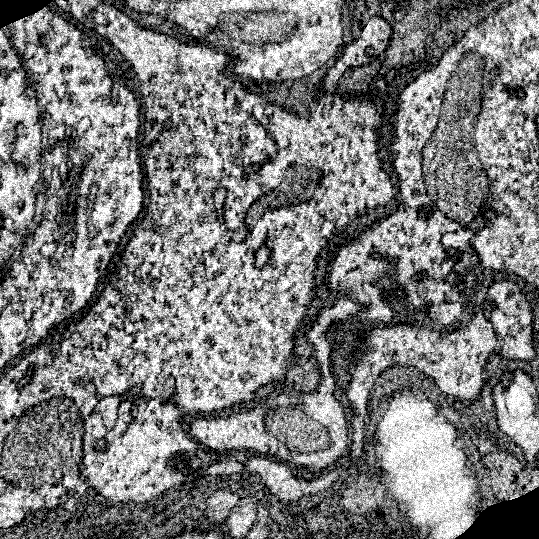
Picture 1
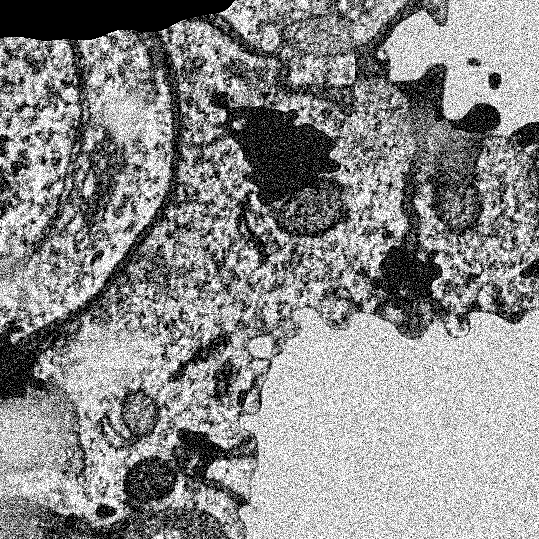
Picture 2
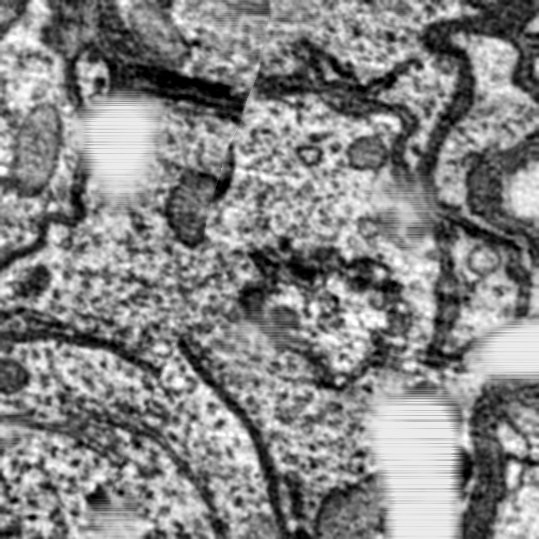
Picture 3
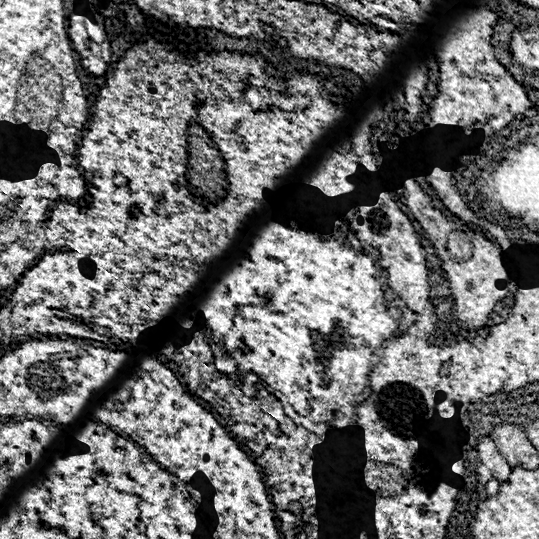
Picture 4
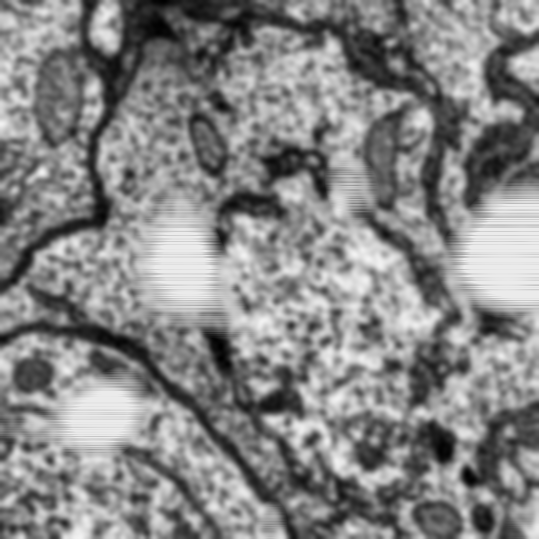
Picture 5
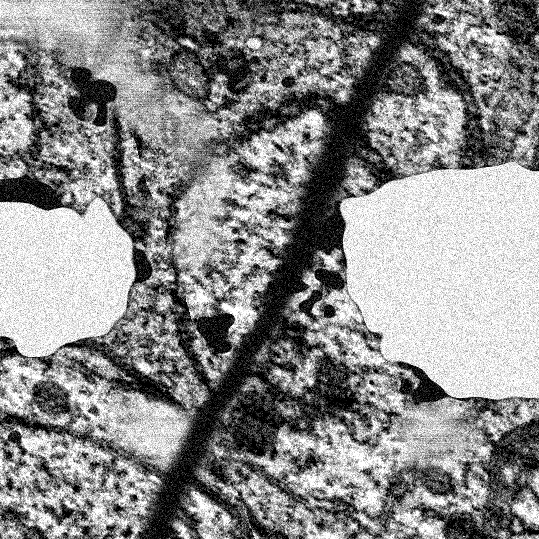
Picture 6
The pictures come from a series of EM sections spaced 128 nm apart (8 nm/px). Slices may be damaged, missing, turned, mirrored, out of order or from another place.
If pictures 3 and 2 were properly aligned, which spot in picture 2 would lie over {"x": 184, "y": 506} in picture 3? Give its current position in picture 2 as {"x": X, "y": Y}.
{"x": 0, "y": 263}

